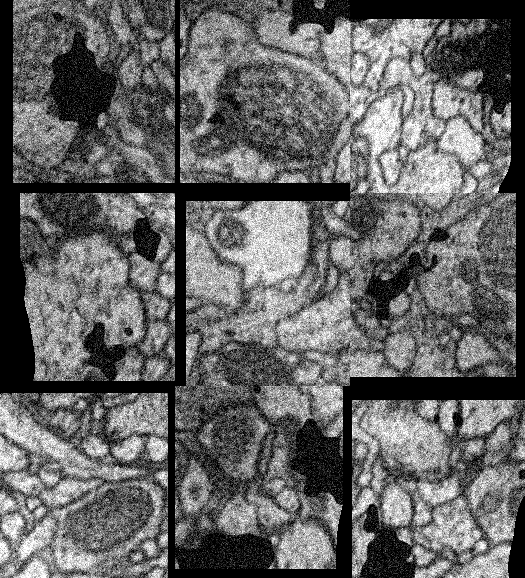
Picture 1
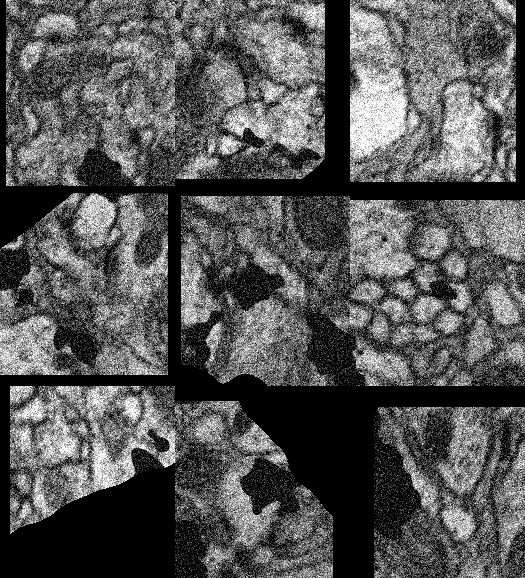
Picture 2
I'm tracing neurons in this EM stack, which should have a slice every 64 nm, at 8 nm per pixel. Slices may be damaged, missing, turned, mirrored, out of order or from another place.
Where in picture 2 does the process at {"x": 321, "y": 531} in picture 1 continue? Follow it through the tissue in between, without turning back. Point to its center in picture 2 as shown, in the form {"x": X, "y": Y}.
{"x": 296, "y": 137}

